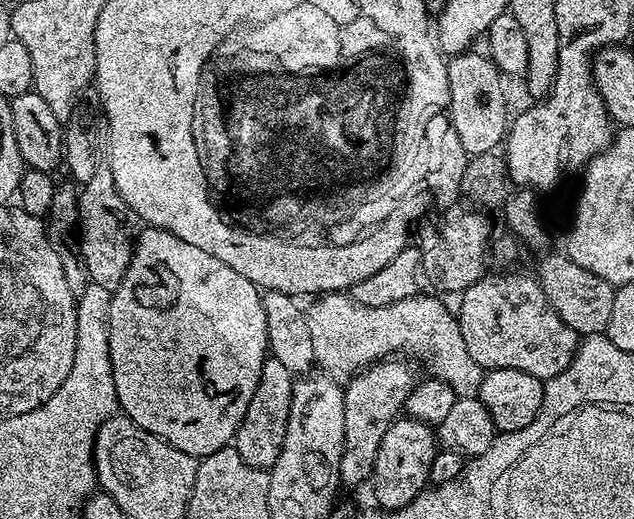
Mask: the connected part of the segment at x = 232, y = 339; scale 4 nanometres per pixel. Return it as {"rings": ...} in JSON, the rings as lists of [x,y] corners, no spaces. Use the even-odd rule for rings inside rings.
{"rings":[[[144,227],[140,237],[135,238],[132,262],[117,289],[112,290],[110,303],[110,359],[114,371],[114,387],[120,400],[119,408],[123,416],[128,417],[138,427],[161,437],[166,443],[178,447],[178,451],[186,451],[197,459],[209,457],[214,451],[225,448],[235,438],[238,427],[246,415],[246,407],[250,407],[250,399],[254,399],[254,387],[258,387],[258,379],[262,375],[262,367],[268,353],[268,336],[266,335],[266,311],[262,311],[262,293],[250,279],[238,275],[226,263],[214,259],[202,247],[194,247],[194,243],[186,243],[165,229]]]}

